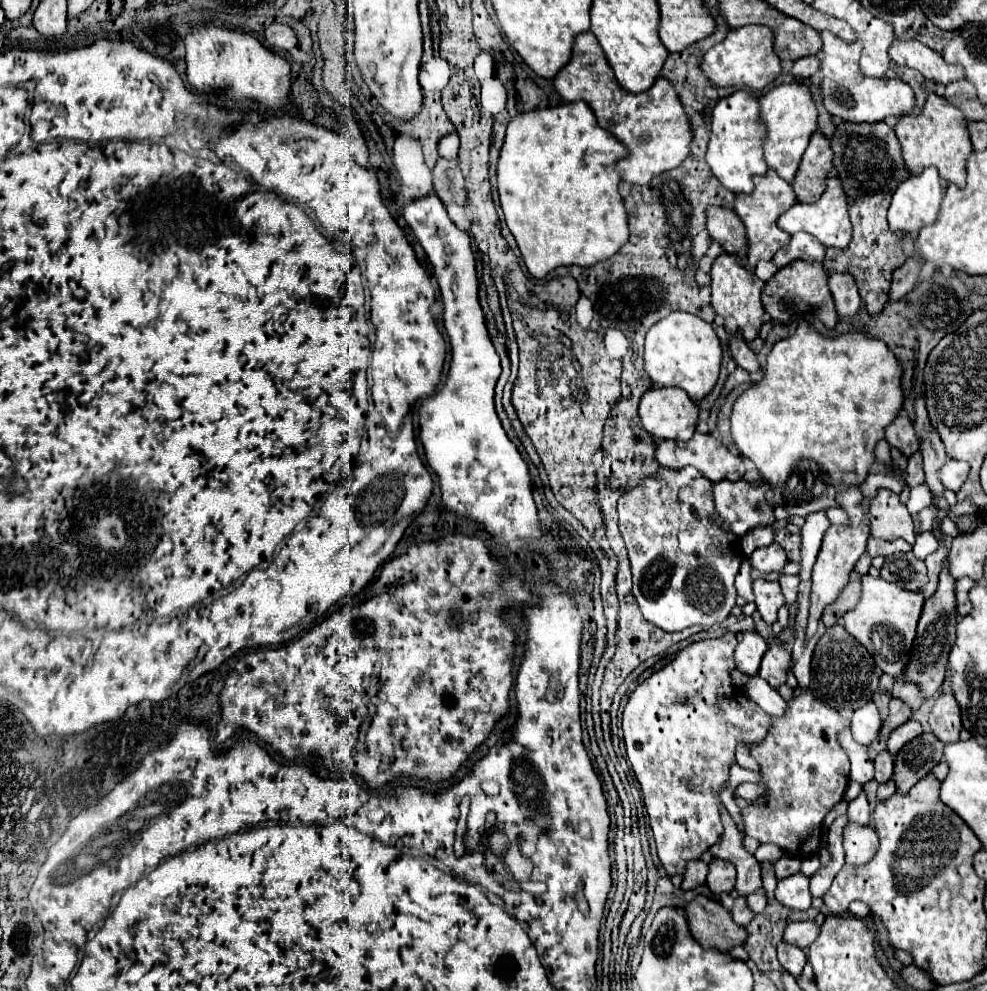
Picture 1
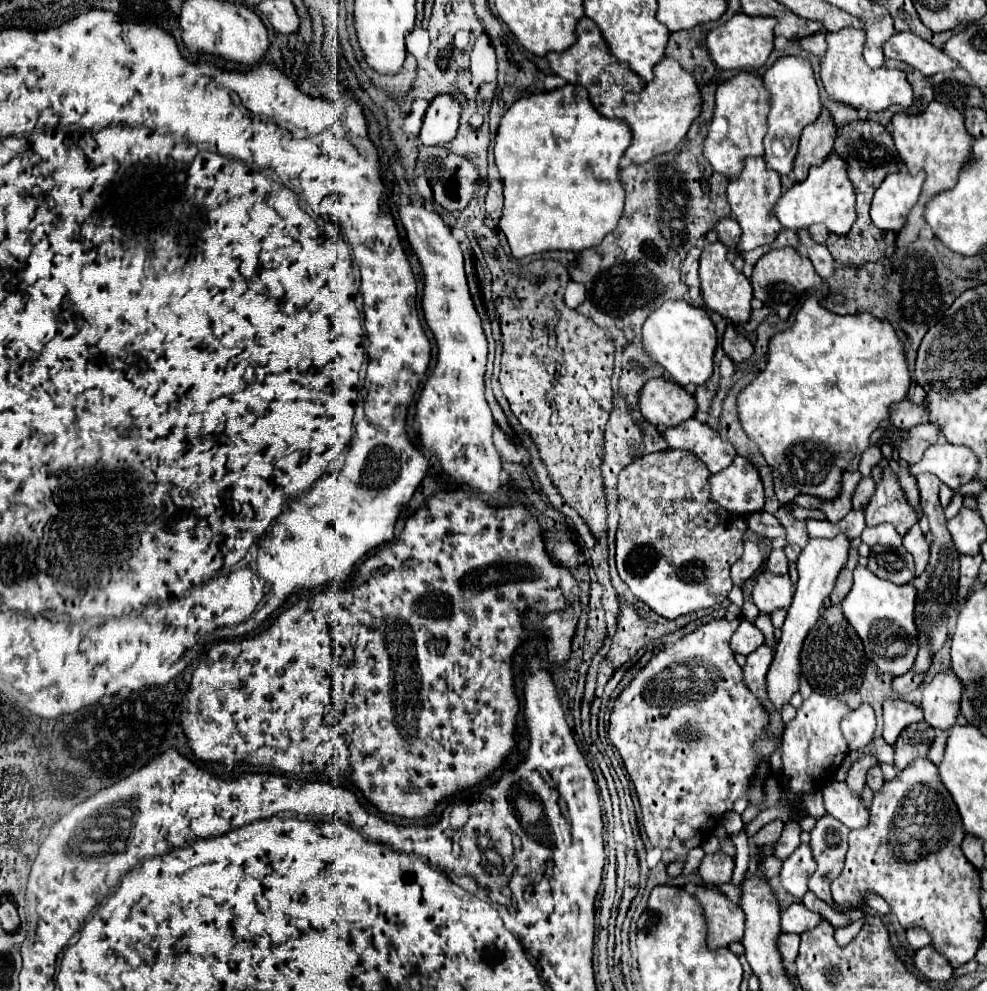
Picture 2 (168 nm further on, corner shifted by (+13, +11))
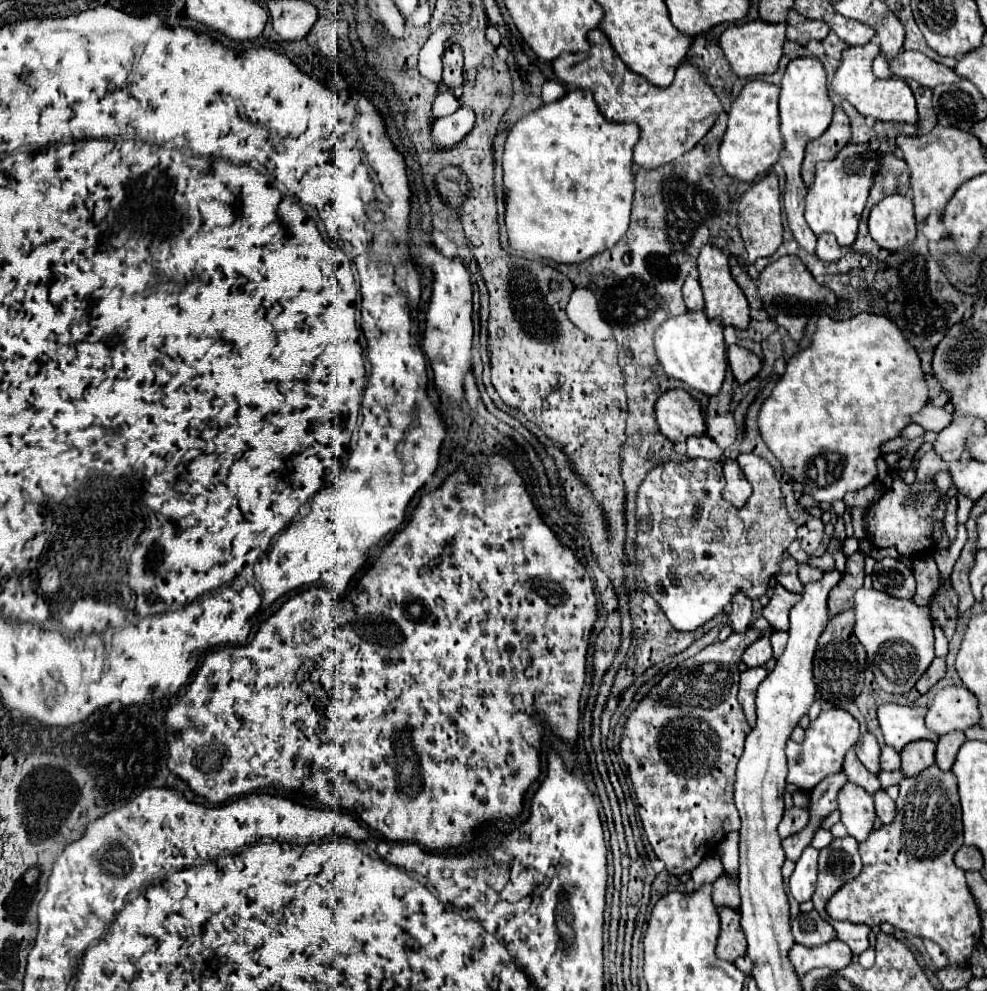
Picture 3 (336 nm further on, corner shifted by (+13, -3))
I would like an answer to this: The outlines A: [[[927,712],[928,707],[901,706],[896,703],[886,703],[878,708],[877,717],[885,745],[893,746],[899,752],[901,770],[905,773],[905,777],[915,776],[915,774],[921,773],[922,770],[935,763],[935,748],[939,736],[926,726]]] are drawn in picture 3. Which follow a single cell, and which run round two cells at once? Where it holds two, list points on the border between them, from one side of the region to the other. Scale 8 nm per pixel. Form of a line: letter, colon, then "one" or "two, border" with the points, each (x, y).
A: two, border (935, 743), (930, 739), (916, 739), (910, 741), (900, 752)

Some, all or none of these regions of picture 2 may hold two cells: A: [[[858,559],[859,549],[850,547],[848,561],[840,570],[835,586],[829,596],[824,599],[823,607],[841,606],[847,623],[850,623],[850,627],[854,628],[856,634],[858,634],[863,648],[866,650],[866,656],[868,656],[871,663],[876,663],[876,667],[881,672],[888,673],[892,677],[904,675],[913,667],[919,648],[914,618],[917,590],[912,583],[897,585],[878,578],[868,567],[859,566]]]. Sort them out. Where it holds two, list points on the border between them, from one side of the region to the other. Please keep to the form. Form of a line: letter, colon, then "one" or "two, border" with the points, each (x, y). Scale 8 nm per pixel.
A: two, border (857, 564), (852, 570), (852, 585), (840, 604)

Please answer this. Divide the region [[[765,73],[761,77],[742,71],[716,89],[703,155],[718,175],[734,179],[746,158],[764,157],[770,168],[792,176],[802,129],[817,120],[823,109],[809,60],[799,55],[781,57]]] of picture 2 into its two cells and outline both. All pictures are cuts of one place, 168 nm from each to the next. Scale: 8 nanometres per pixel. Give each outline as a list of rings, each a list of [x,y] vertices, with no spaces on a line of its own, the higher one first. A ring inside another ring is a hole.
[[[799,55],[781,57],[763,76],[763,87],[769,95],[767,133],[763,140],[766,163],[781,175],[791,175],[802,129],[817,120],[823,106],[811,62]]]
[[[742,71],[721,82],[713,106],[711,122],[703,140],[704,159],[718,175],[734,179],[743,170],[746,158],[765,156],[763,140],[767,133],[769,95],[763,87],[763,77]]]

